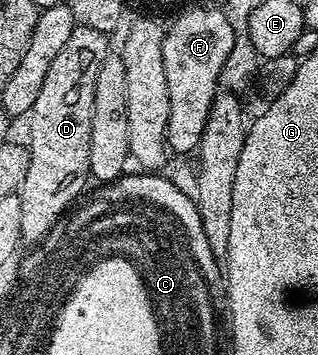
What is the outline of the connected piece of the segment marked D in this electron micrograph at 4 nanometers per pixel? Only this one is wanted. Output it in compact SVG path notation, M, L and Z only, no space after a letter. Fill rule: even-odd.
M83 24L75 26L71 36L68 37L67 44L60 49L60 55L54 59L51 68L48 69L48 74L44 77L44 86L40 86L40 95L36 97L36 106L32 106L30 111L28 174L16 194L20 198L20 224L24 224L24 230L32 230L32 241L46 240L53 228L55 231L56 225L75 203L73 200L85 190L86 180L91 179L88 146L92 142L92 102L96 99L96 77L100 66L104 63L104 58L112 52L106 40L109 40L107 33L92 30L92 26Z

